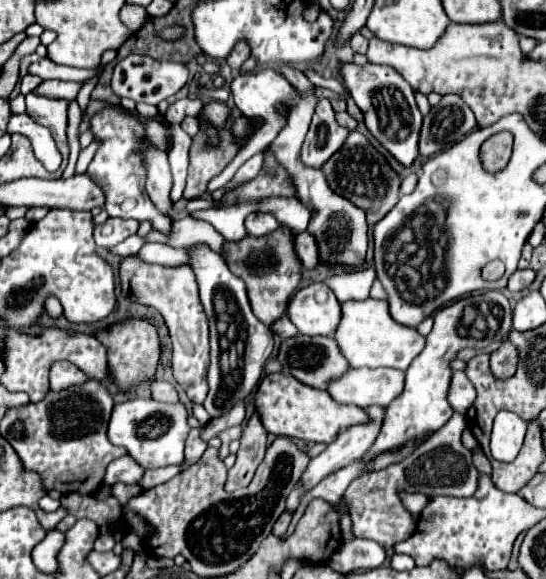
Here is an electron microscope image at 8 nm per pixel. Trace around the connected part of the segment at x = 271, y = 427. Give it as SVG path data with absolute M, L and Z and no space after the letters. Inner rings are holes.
M286 372L268 374L262 378L258 392L256 392L256 408L260 412L264 428L268 432L272 432L276 436L298 438L304 442L330 444L330 442L334 442L338 432L344 432L350 426L370 422L370 416L364 408L338 404L326 390L310 388L308 384L302 384L300 380L296 380L294 376L290 376Z

